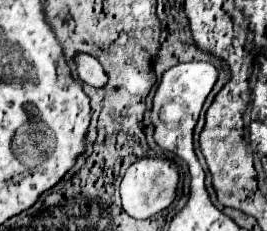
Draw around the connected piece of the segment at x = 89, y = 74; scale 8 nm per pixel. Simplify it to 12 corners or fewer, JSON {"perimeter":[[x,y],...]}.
{"perimeter":[[87,53],[73,57],[81,81],[101,87],[107,75],[95,57]]}

